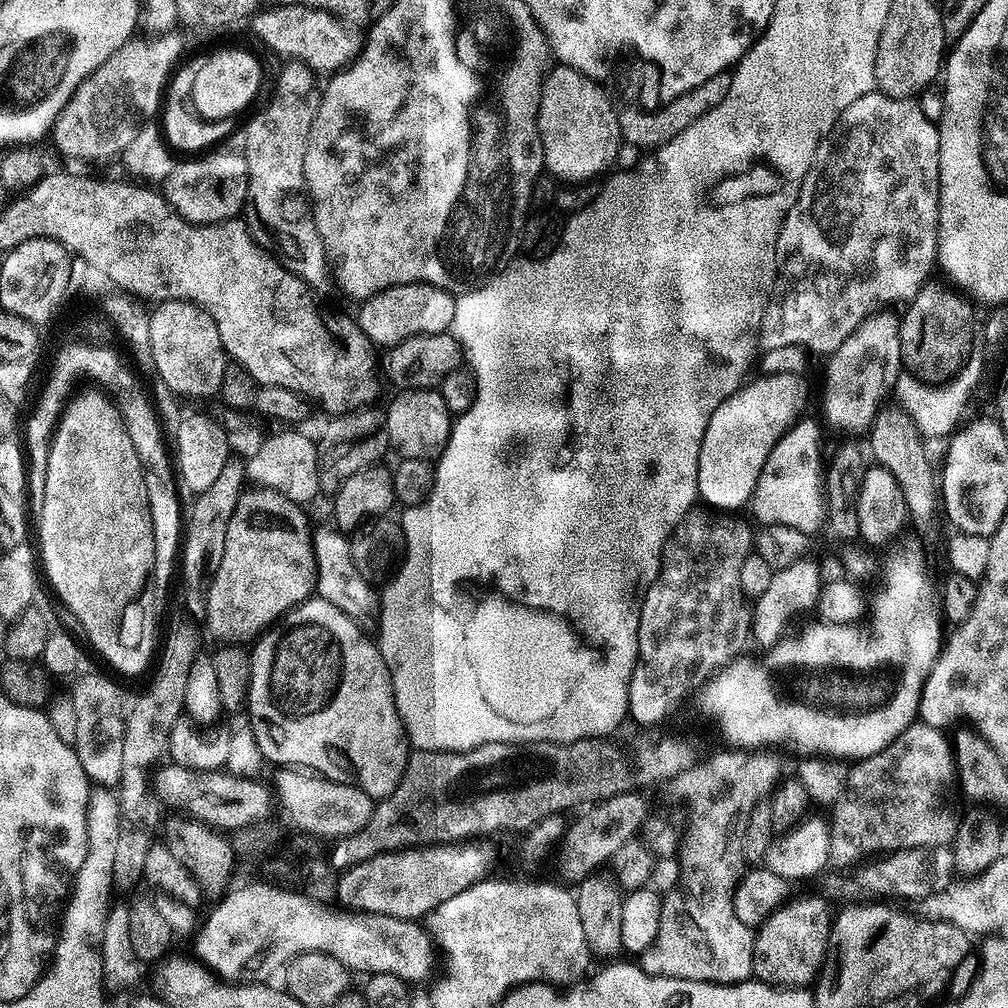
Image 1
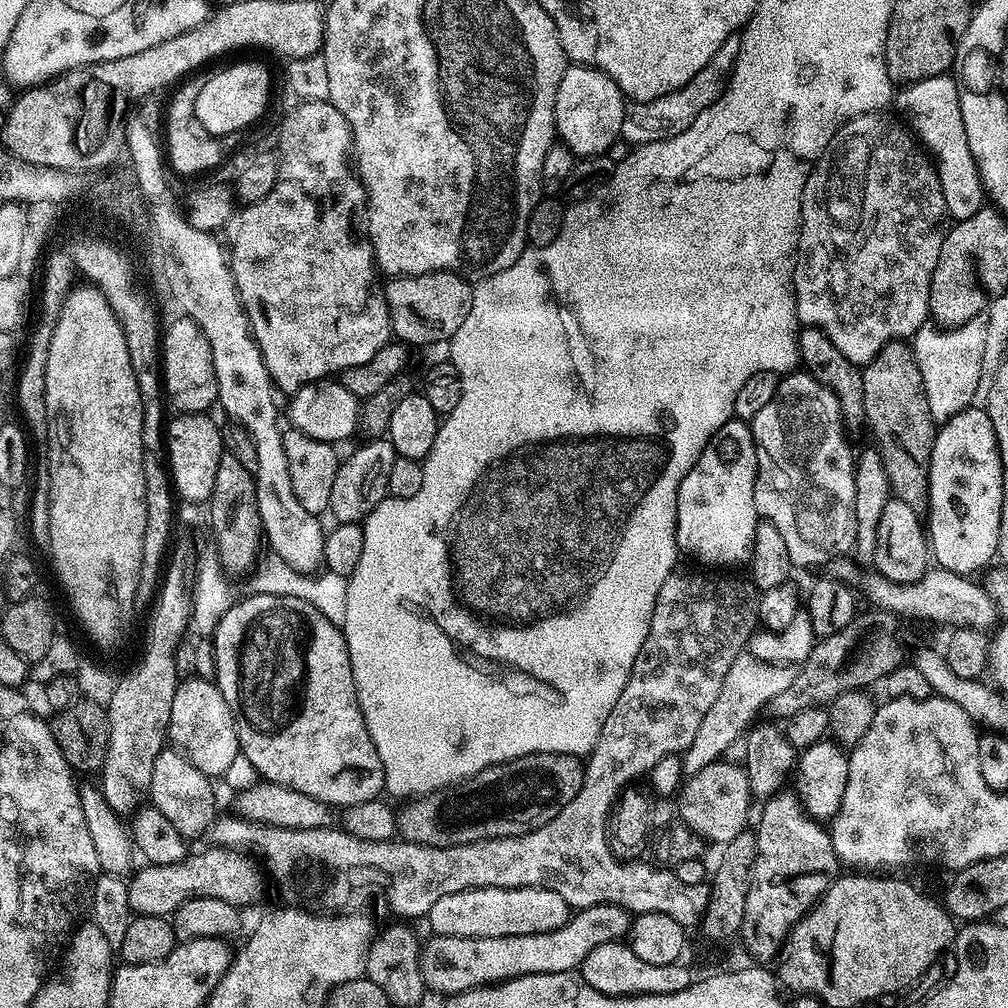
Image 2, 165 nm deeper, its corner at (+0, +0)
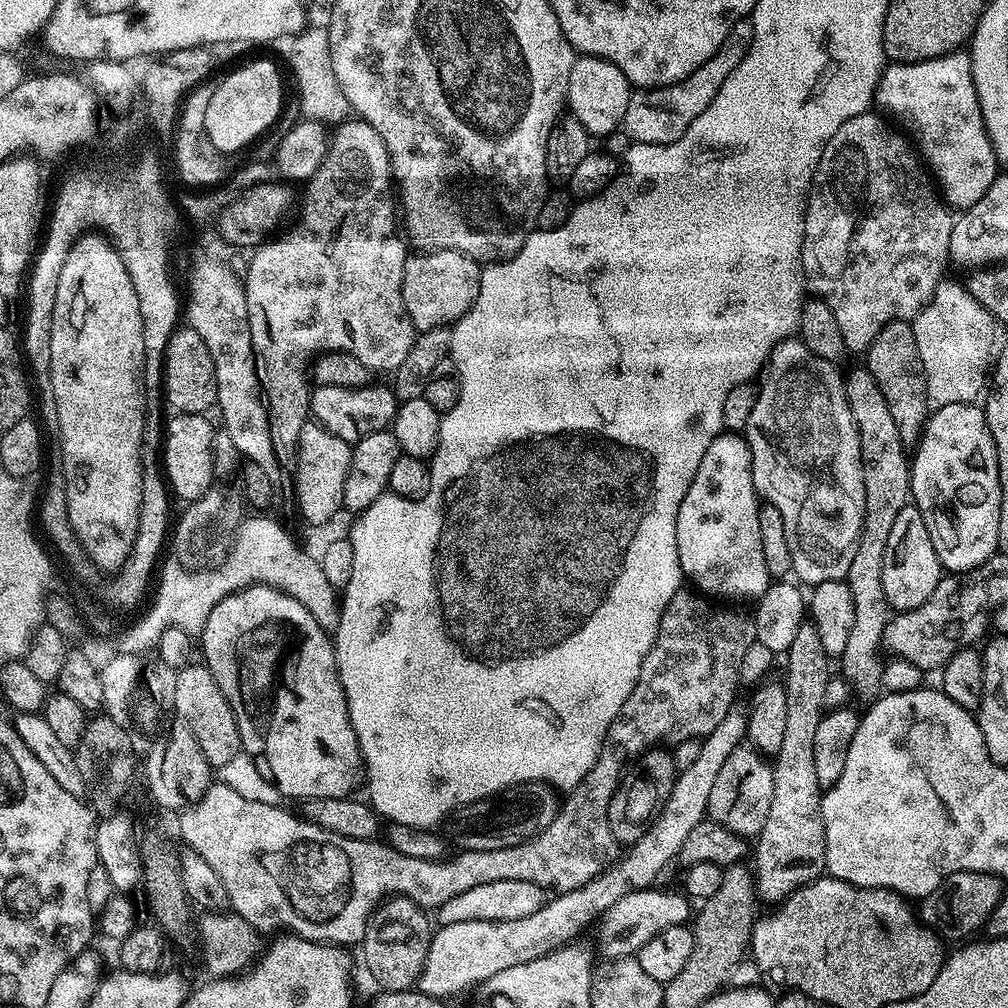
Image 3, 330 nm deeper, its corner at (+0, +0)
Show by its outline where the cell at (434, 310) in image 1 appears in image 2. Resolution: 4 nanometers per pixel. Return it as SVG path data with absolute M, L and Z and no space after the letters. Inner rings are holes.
M427 272L421 276L398 276L389 279L383 285L384 297L388 303L388 313L392 319L392 334L397 341L405 345L436 344L439 340L451 341L452 335L466 322L466 314L470 314L473 285L453 272Z

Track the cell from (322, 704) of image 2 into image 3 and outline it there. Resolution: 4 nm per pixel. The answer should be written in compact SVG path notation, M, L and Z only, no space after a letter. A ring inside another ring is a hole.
M261 583L237 589L232 595L222 598L213 609L224 616L220 624L228 623L228 616L232 616L237 624L244 623L240 616L252 616L248 624L254 628L260 620L264 620L264 616L268 616L268 620L288 620L288 624L292 624L292 636L296 636L296 648L288 648L288 664L284 664L284 672L276 676L276 688L240 688L238 704L242 710L234 712L234 718L238 722L243 755L251 756L259 763L260 771L272 781L281 797L293 796L301 802L347 797L351 793L348 791L356 784L356 775L359 772L361 775L362 757L360 744L348 718L348 703L344 687L340 684L340 675L336 672L336 653L329 633L320 628L301 602Z

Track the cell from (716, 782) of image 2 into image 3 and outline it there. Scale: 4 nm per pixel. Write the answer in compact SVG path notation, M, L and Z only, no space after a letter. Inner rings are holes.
M736 747L723 763L709 796L707 815L745 838L760 835L762 826L766 826L766 814L770 814L770 802L774 798L773 765L769 761L767 764L764 759L765 753L755 747Z

